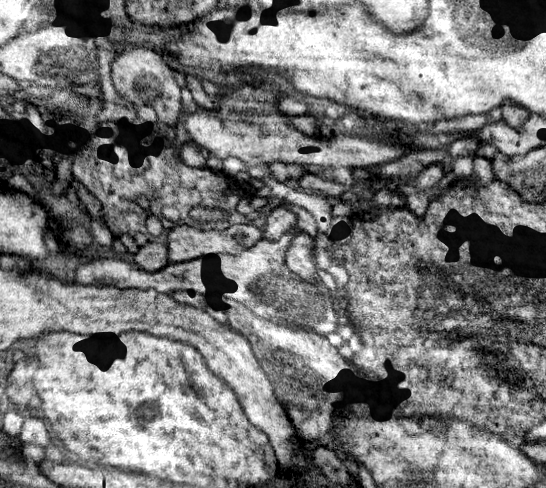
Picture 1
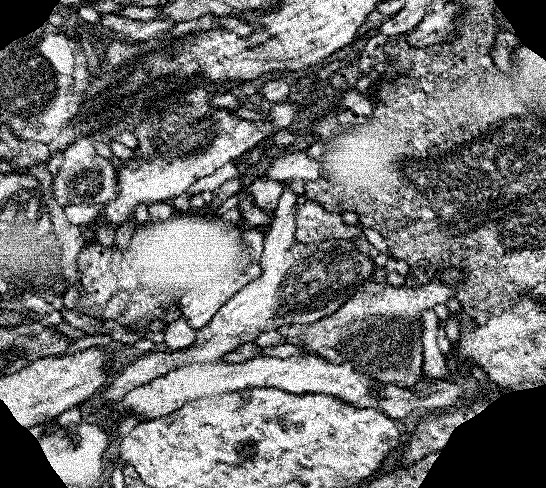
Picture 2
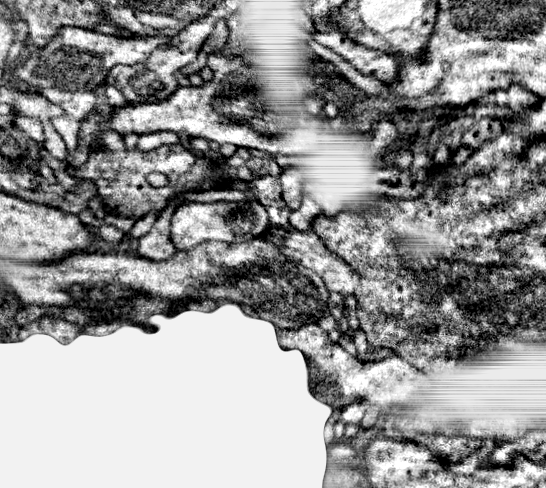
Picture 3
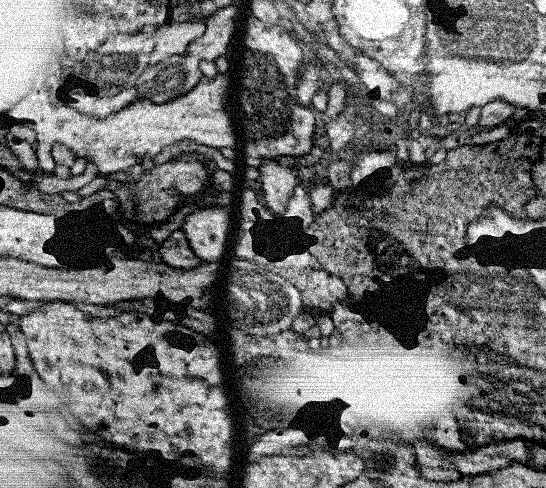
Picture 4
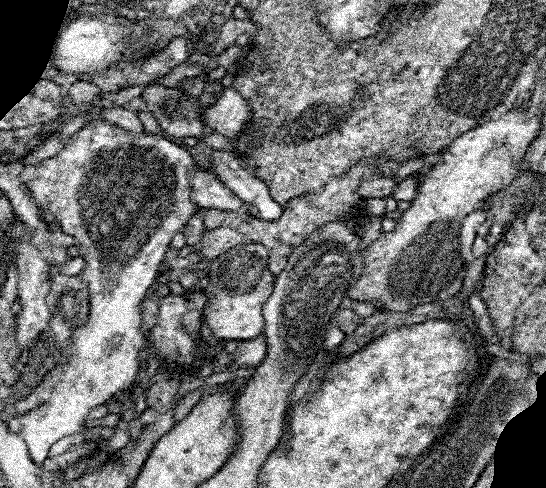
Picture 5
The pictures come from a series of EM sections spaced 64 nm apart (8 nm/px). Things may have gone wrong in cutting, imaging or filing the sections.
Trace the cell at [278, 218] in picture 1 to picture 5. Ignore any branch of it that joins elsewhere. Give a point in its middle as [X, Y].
[206, 190]

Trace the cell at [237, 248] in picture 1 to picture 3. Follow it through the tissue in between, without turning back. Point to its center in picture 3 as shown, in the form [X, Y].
[225, 221]

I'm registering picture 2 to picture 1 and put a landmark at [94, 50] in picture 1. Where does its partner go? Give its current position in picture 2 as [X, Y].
[30, 193]

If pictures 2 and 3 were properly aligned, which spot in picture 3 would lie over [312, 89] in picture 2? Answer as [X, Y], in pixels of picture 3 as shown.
[390, 144]

